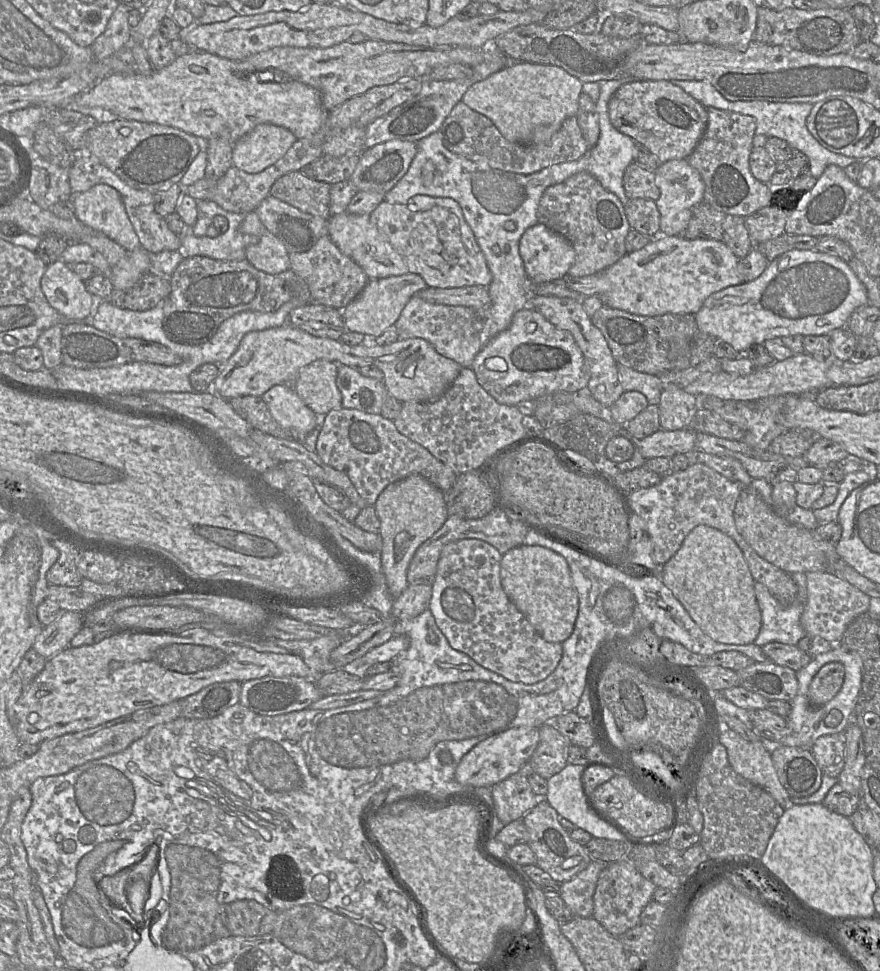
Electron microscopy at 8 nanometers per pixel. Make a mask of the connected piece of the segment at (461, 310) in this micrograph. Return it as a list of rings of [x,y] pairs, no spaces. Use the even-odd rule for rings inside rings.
[[[415,294],[404,307],[395,327],[399,340],[422,338],[442,356],[472,367],[473,360],[482,349],[483,312],[465,306],[449,306],[427,302]]]

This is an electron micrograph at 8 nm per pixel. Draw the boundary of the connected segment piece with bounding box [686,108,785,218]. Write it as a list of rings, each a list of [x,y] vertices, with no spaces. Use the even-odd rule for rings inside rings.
[[[715,108],[706,109],[708,111],[706,130],[693,152],[686,158],[688,164],[699,173],[704,182],[705,191],[703,201],[730,217],[738,216],[743,218],[750,216],[761,208],[778,205],[774,203],[778,198],[778,195],[774,197],[774,192],[776,193],[785,188],[774,187],[770,183],[762,183],[750,171],[749,158],[753,150],[752,142],[756,130],[755,119],[752,116],[735,112]]]

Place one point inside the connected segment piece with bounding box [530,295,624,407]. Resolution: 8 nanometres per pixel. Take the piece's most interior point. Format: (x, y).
(567, 314)

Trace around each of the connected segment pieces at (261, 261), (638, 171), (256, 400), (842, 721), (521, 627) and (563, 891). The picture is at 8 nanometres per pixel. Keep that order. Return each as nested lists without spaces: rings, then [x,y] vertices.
[[[265,231],[258,242],[247,246],[246,259],[258,270],[279,274],[290,268],[289,252],[272,233]]]
[[[637,162],[629,164],[623,174],[623,188],[628,199],[649,199],[654,202],[660,191],[655,184],[654,171]]]
[[[239,396],[228,401],[253,428],[279,438],[292,438],[291,432],[273,418],[262,396]]]
[[[836,644],[830,651],[814,657],[796,675],[798,691],[791,702],[791,712],[786,718],[790,735],[779,742],[761,739],[770,754],[780,745],[811,750],[811,746],[820,736],[843,732],[852,722],[863,679],[863,661],[857,652],[844,650]]]
[[[462,539],[446,544],[441,551],[436,574],[432,580],[429,609],[450,646],[467,654],[482,667],[512,682],[537,683],[548,677],[562,658],[562,643],[545,641],[525,616],[505,594],[500,580],[502,554],[489,543],[479,539]]]
[[[600,861],[591,863],[571,880],[560,887],[560,897],[569,907],[574,917],[589,918],[593,915],[593,896],[601,871],[607,864]]]

